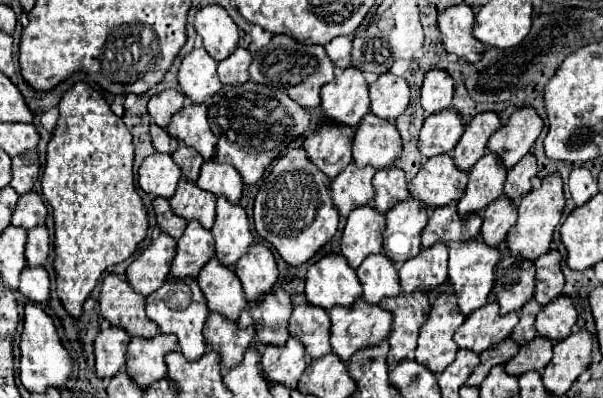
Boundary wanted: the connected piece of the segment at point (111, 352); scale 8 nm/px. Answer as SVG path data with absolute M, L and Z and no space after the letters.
M107 327L95 337L95 375L99 379L107 379L123 371L125 353L131 335L127 331L119 331L117 327Z

